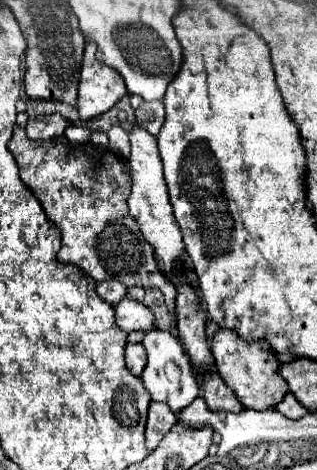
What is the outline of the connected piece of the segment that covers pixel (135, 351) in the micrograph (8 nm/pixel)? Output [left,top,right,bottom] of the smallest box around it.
[125,343,147,377]

